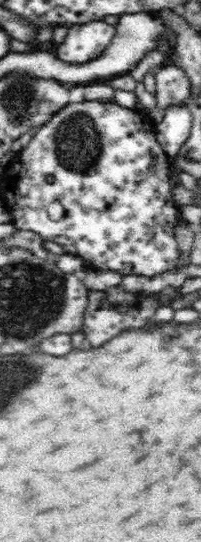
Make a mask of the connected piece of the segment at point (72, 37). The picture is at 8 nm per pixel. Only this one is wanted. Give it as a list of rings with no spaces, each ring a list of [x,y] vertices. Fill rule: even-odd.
[[[104,20],[75,25],[68,29],[63,43],[54,50],[65,61],[81,63],[101,55],[115,34],[116,25]]]

